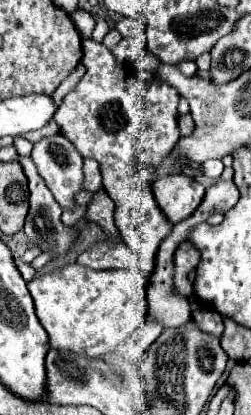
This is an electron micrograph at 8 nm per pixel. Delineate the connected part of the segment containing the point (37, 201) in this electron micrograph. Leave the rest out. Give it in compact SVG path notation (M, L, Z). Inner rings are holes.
M18 157L18 163L22 165L26 177L28 177L28 189L30 189L30 211L28 211L28 217L26 217L26 225L24 225L24 233L28 235L30 241L34 241L42 251L54 251L54 255L64 255L74 239L76 239L76 233L62 225L60 223L60 215L62 215L62 209L56 205L50 189L44 185L44 179L38 175L38 169L32 161L32 157Z

